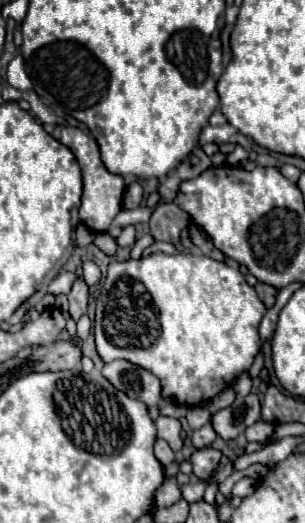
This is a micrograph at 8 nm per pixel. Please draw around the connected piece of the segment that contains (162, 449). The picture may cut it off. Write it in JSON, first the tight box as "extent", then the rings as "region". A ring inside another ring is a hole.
{"extent":[155,439,175,467],"region":[[[157,439],[157,443],[155,443],[155,457],[157,457],[165,467],[175,461],[175,453],[171,451],[171,447],[169,447],[163,439]]]}

